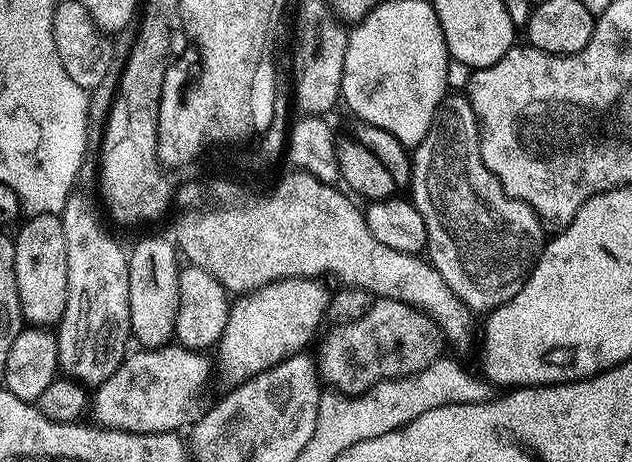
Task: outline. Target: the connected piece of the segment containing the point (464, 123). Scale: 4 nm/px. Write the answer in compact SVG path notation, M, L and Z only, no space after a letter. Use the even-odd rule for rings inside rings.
M455 91L444 97L443 102L439 105L439 110L435 112L435 118L425 135L425 139L420 145L414 146L411 158L411 183L409 189L410 192L415 192L413 204L417 207L421 219L425 219L425 231L427 232L426 256L433 268L441 275L441 279L445 279L445 283L449 283L451 290L476 314L486 315L492 309L509 303L509 299L513 299L513 295L517 295L521 291L521 287L527 282L531 269L539 261L539 255L542 253L545 244L545 236L543 237L545 229L538 215L524 201L513 199L507 194L501 187L501 183L493 175L493 171L489 171L489 167L485 167L485 163L481 160L481 147L479 146L479 120L475 117L471 100L462 92Z

